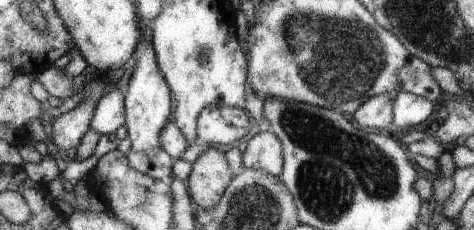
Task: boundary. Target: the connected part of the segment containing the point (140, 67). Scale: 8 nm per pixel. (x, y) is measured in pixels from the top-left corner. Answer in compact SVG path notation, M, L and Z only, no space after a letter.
M142 35L141 45L134 55L134 73L124 91L125 127L128 129L128 138L132 142L132 149L128 153L129 164L138 172L172 183L173 167L176 161L162 148L162 131L168 126L168 117L172 115L172 97L168 81L161 72L157 63L153 44Z

